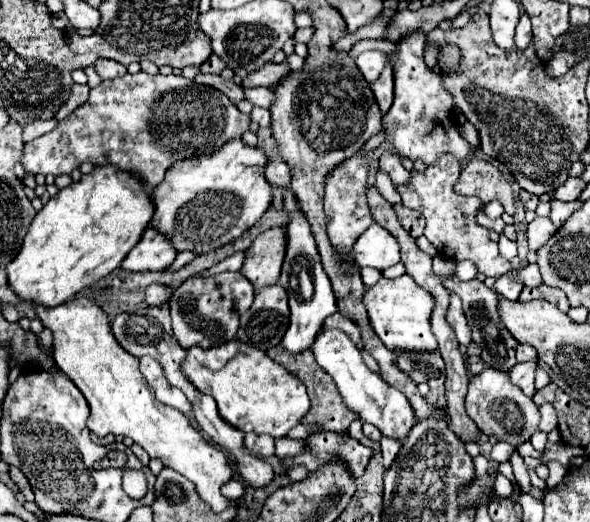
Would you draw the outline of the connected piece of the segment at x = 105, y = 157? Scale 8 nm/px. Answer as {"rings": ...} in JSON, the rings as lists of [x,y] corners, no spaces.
{"rings":[[[146,72],[126,74],[122,78],[104,80],[98,88],[90,90],[90,98],[78,106],[68,118],[60,120],[58,128],[42,138],[36,138],[24,146],[22,166],[32,174],[70,174],[80,168],[84,162],[92,162],[94,166],[118,166],[124,172],[136,176],[146,188],[154,188],[164,180],[166,170],[188,156],[210,154],[222,148],[232,138],[240,138],[250,126],[250,116],[242,114],[222,92],[216,88],[206,88],[202,84],[194,84],[184,76],[150,76]]]}

